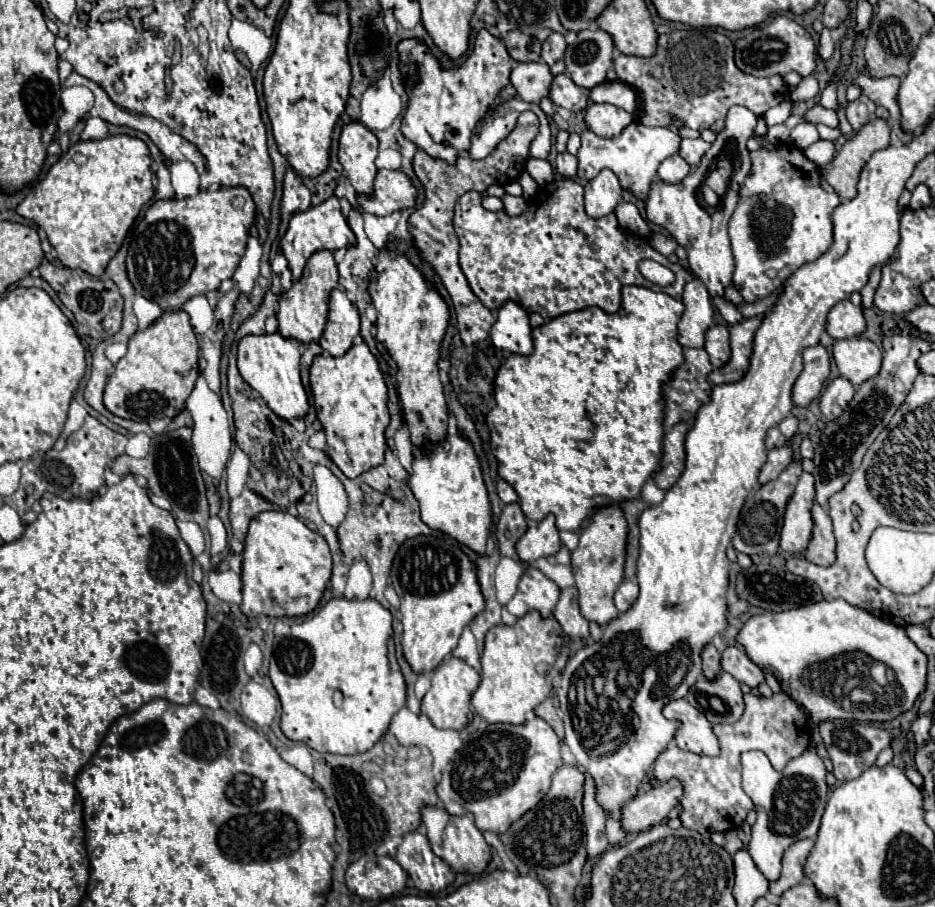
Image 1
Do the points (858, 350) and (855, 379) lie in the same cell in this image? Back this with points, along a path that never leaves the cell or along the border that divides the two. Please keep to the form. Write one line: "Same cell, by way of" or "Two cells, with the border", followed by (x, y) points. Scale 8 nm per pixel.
Same cell, by way of (860, 375)

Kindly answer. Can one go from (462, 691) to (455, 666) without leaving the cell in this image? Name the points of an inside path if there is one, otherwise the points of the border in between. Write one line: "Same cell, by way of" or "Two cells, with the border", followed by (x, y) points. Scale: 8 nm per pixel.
Same cell, by way of (452, 687)

